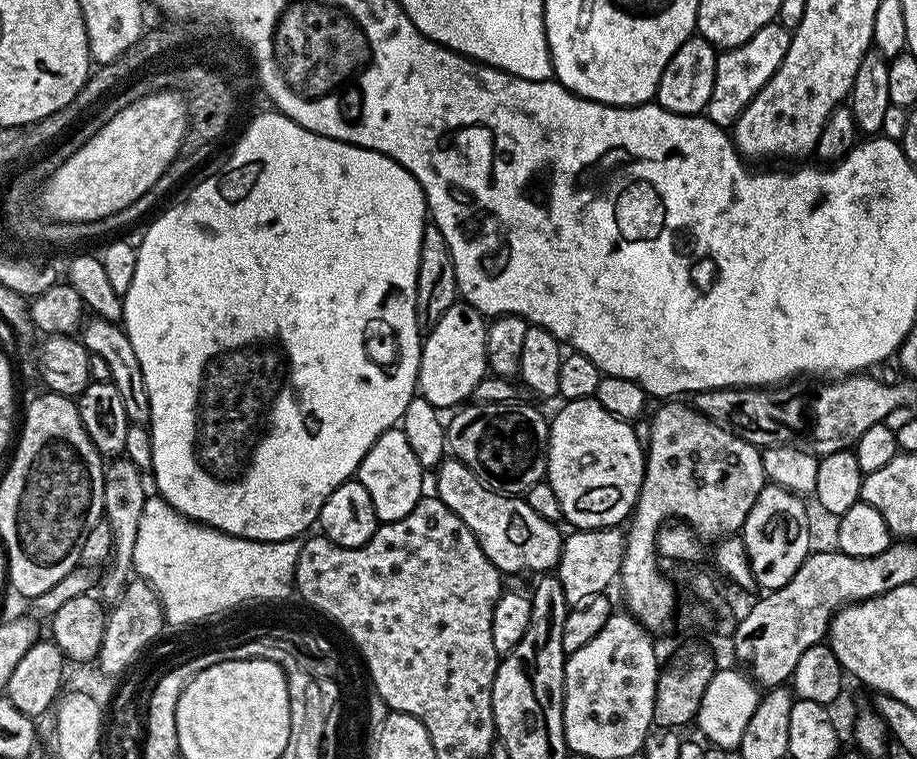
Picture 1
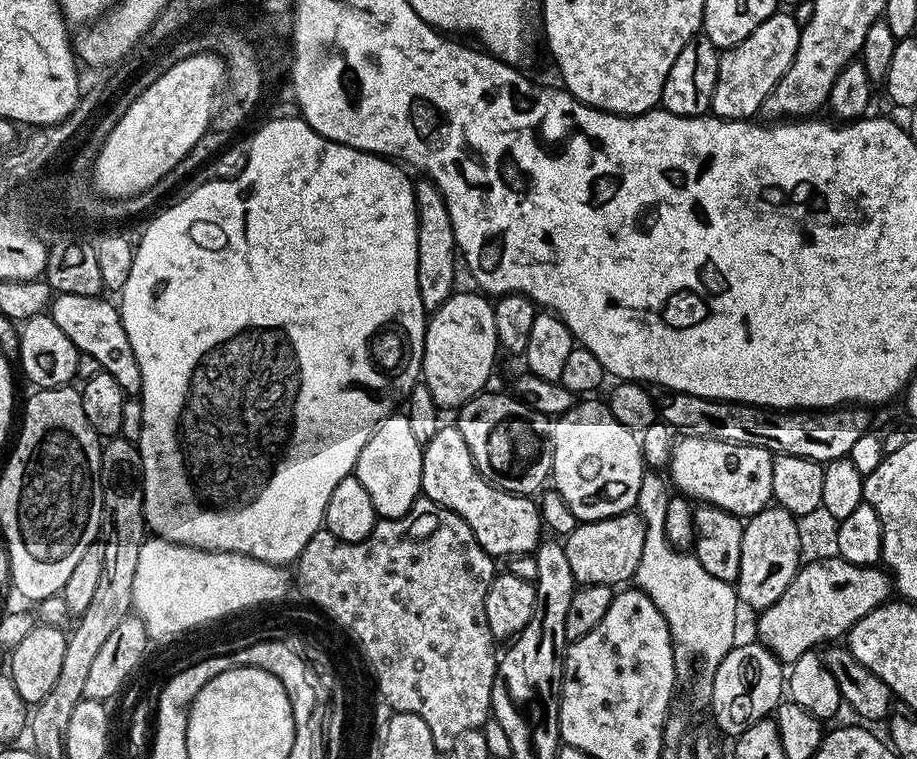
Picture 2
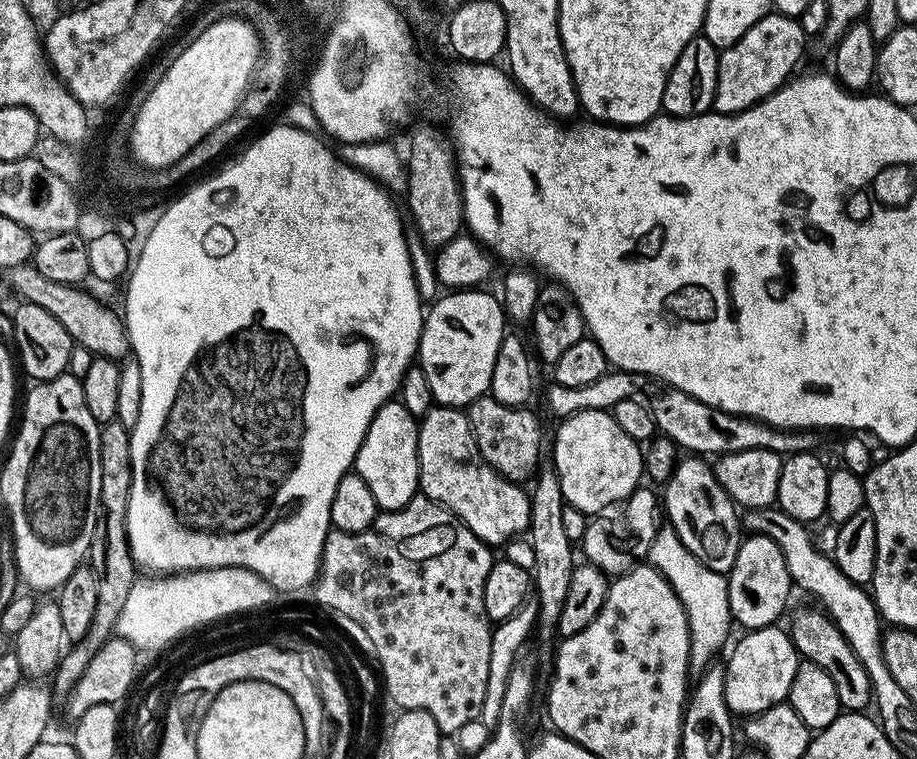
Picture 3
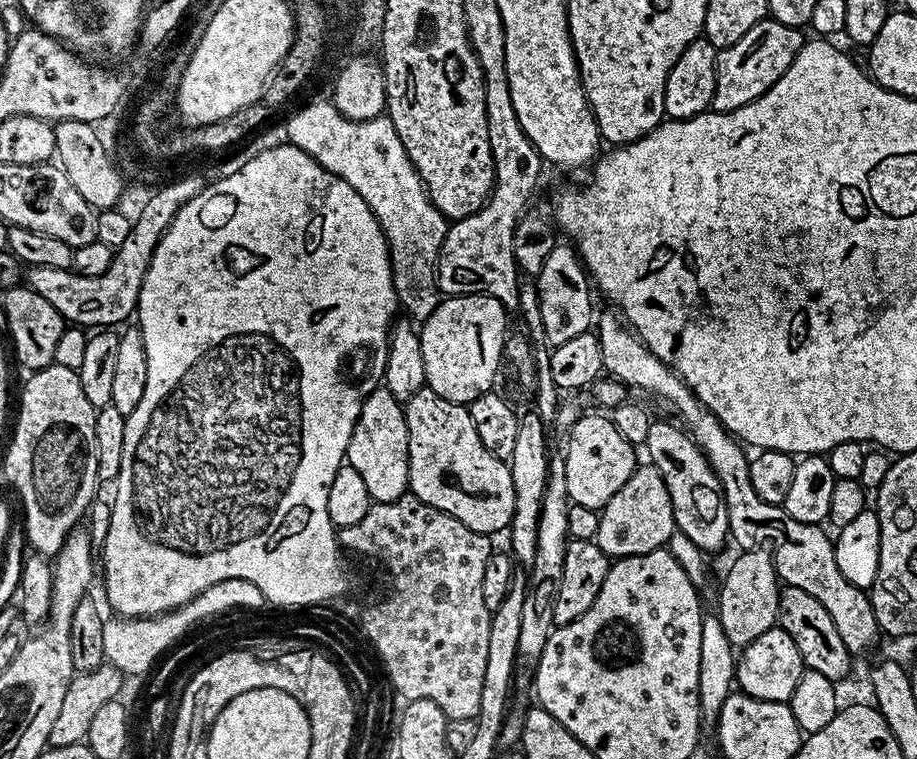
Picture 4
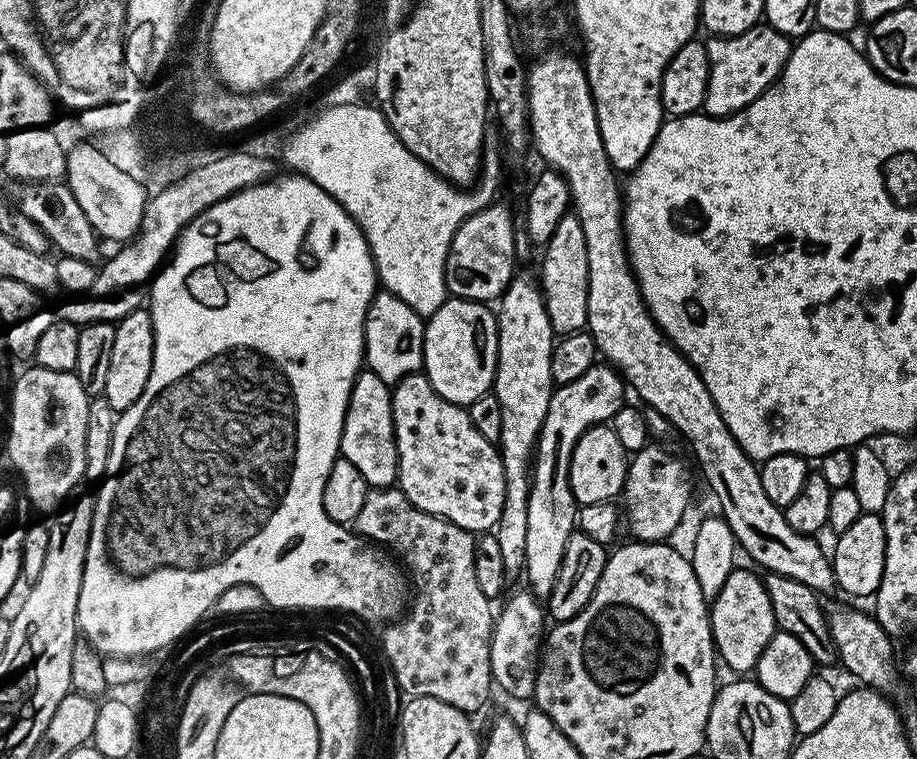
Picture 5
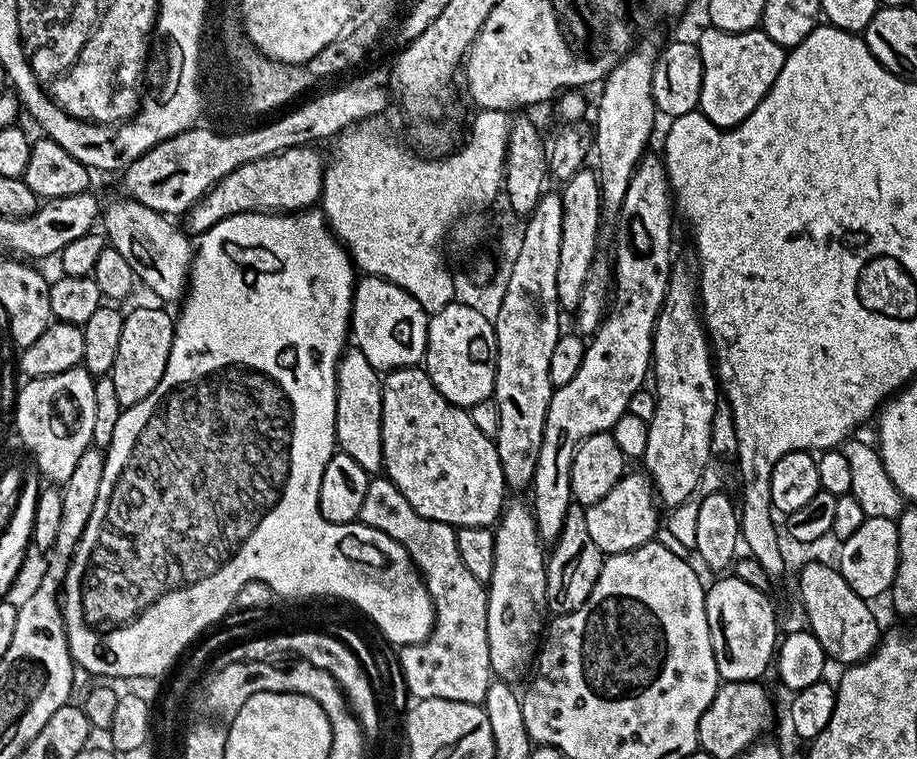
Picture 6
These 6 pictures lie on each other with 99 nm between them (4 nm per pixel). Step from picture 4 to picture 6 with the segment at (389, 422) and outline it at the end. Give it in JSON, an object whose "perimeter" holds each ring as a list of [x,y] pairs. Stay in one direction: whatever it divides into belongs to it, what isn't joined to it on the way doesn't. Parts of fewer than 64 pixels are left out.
{"perimeter":[[[355,346],[349,347],[336,363],[336,443],[339,451],[350,454],[369,474],[383,469],[382,376]]]}

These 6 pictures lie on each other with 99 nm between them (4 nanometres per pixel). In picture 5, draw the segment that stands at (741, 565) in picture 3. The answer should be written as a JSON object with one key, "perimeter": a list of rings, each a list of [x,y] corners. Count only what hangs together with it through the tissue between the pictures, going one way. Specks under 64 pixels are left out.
{"perimeter":[[[737,567],[727,578],[726,586],[716,596],[716,599],[710,604],[710,619],[712,622],[712,638],[716,646],[717,657],[726,667],[732,671],[732,674],[748,674],[755,669],[758,658],[762,650],[772,637],[776,635],[778,629],[776,626],[776,611],[772,609],[770,594],[766,594],[766,586],[759,575],[755,576],[746,569]]]}

